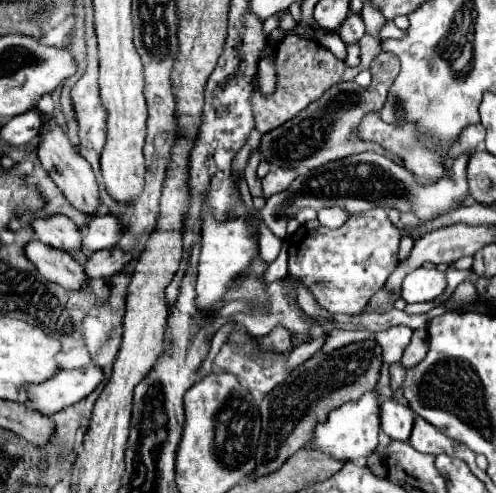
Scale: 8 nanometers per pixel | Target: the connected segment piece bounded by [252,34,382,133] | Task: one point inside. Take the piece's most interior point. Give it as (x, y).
(306, 69)

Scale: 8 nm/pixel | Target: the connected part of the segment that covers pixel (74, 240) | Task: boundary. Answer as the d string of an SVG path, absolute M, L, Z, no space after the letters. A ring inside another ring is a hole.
M52 215L44 219L34 219L32 229L36 237L50 247L62 251L82 251L82 235L80 229L64 215Z

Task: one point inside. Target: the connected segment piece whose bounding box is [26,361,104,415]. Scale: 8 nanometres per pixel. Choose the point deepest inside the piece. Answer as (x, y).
(67, 387)

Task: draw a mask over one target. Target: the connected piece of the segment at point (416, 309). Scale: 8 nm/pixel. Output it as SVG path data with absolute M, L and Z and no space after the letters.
M447 299L440 301L439 303L434 302L426 302L426 303L414 303L414 304L407 304L404 308L404 311L408 314L420 314L426 313L434 307L440 306L444 303Z

